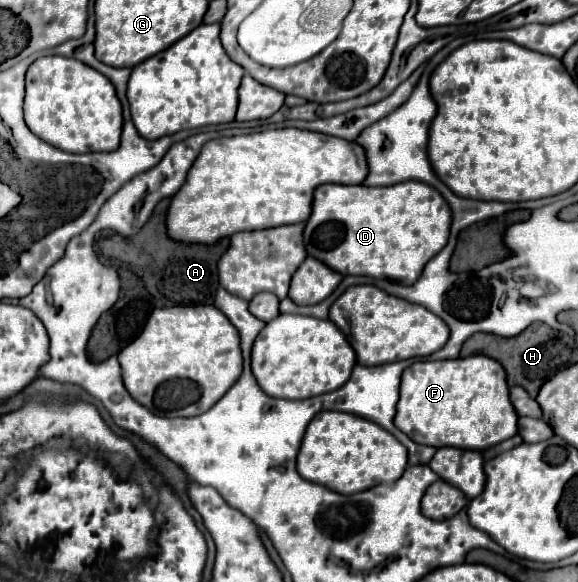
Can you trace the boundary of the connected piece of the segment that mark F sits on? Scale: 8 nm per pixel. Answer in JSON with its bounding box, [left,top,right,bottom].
[395,356,517,450]

